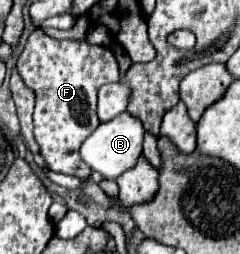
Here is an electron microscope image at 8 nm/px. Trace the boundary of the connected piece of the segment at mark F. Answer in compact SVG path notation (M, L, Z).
M36 29L26 41L16 69L24 85L36 95L34 137L40 145L40 155L52 171L86 179L92 169L80 159L78 151L82 141L100 125L96 115L96 93L100 85L116 83L120 79L112 51L108 47L90 45L84 39L58 41Z

